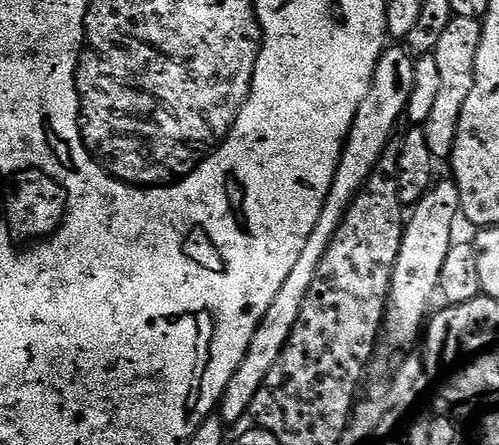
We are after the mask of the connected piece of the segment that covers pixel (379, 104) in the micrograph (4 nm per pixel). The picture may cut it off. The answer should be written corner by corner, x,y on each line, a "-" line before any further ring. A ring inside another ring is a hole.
401,45
386,46
381,52
381,60
377,62
375,77
371,81
371,89
367,97
363,97
363,105
359,105
359,109
353,114
349,138
345,140
345,145
341,149
341,160
337,166
329,195
325,198
325,204
319,213
315,229
311,229
307,243
303,245
283,285
277,290
277,295
262,315
261,322
257,324
257,331
254,332
253,339
250,340
249,347
245,350
245,355
228,376
229,384
226,385
225,392
221,395
222,416
220,415
226,424
235,422
241,414
244,416
248,412
249,402
253,399
254,392
257,391
262,377
269,369
271,357
280,352
289,334
289,328
293,327
297,320
297,313
301,308
305,291
311,287
315,269
318,268
323,253
329,248
329,242
333,240
333,235
341,224
346,208
361,190
362,184
373,174
382,155
390,146
389,134
392,133
397,118
405,115
405,106
411,97
411,89
415,85
414,62
414,56

